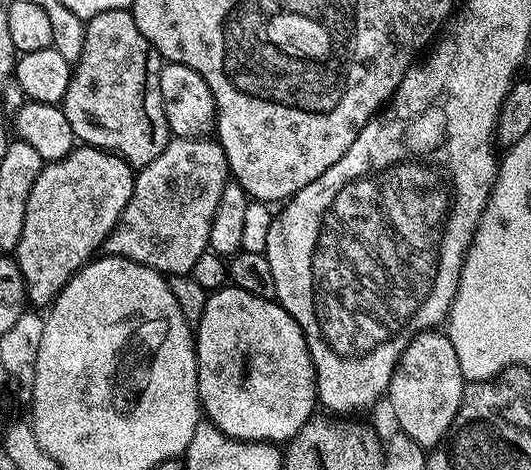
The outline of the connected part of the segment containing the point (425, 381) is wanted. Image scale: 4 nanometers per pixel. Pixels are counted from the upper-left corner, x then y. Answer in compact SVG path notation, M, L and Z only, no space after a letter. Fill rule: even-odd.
M428 331L416 336L403 352L393 371L385 397L386 400L391 400L391 413L399 424L396 426L402 433L409 435L409 439L423 446L424 450L430 451L450 433L457 411L461 407L464 388L461 363L457 363L457 351L453 351L453 343L447 338L446 332Z

